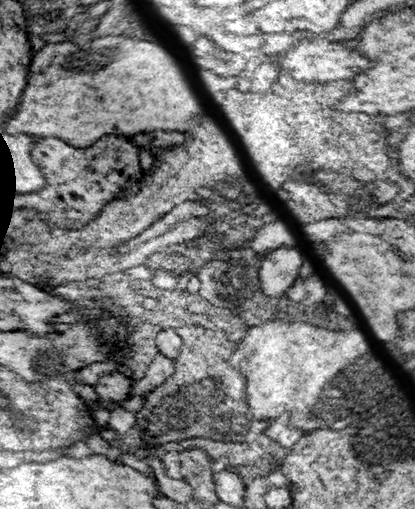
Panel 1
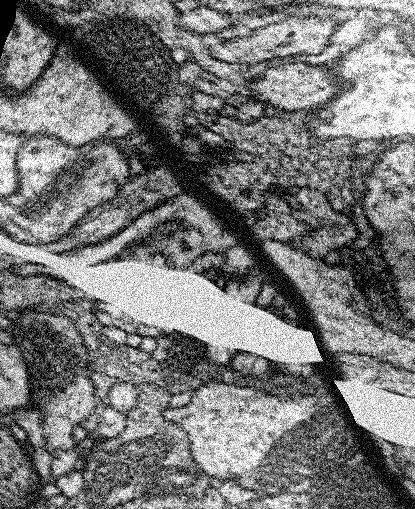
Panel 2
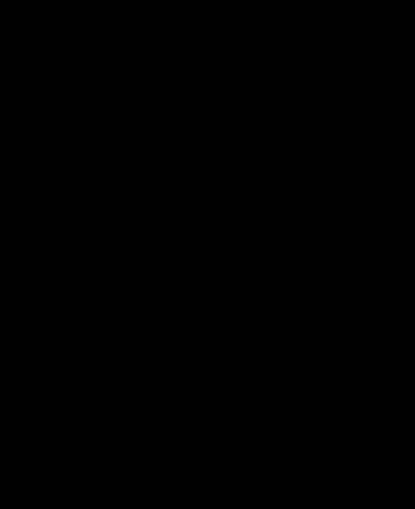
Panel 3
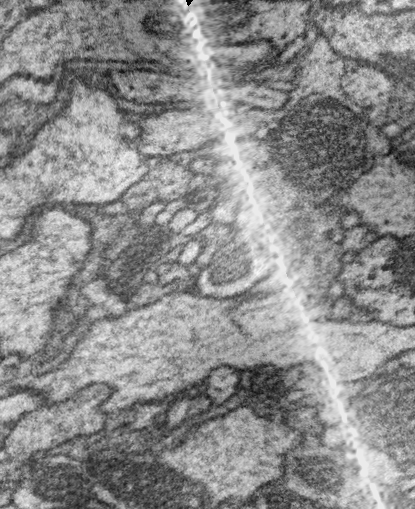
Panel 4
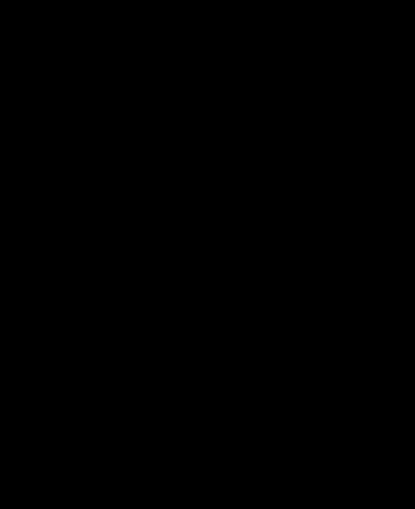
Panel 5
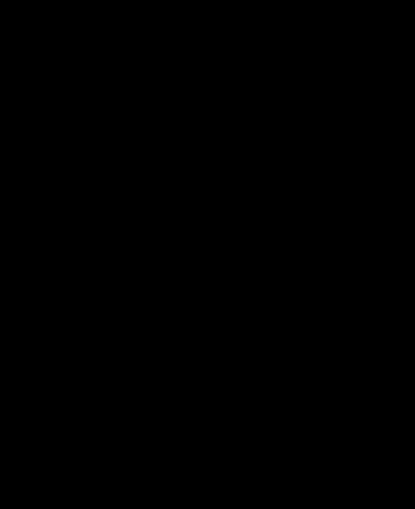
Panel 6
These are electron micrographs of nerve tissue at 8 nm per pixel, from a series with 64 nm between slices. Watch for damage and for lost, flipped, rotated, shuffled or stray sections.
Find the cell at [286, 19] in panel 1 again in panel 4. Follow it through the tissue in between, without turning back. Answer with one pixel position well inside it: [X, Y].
[148, 87]

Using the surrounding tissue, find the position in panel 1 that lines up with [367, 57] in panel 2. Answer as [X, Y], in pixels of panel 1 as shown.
[369, 39]

